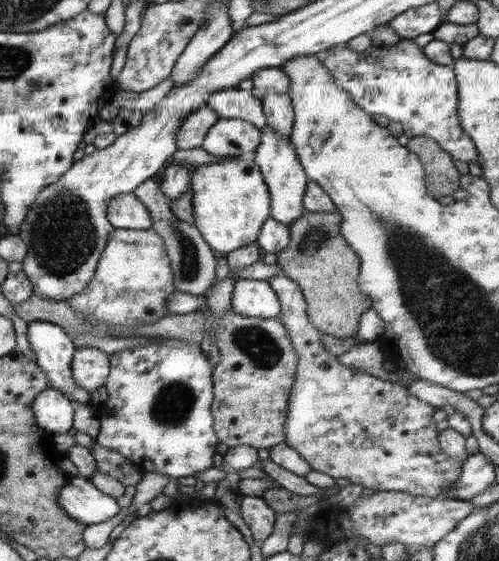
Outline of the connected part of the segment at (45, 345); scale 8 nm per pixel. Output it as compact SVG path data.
M31 321L27 323L27 341L29 343L36 363L41 367L49 381L52 388L56 388L62 392L70 401L76 401L80 405L92 405L90 402L90 392L80 389L77 385L73 384L71 380L70 364L72 354L75 350L75 345L64 330L56 324L48 323L47 321Z

